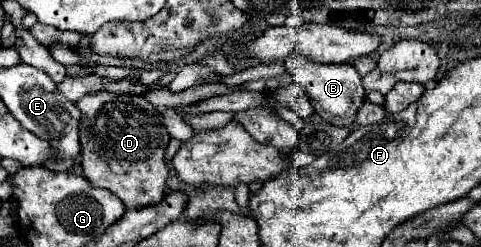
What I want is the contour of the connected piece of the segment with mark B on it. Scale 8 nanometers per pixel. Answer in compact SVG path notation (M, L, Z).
M291 57L291 61L285 61L285 67L293 73L295 83L307 93L315 113L325 119L327 123L335 127L355 129L355 123L335 123L335 117L345 117L349 111L357 113L365 103L365 89L361 83L361 75L357 69L349 63L343 65L311 65L307 57Z

